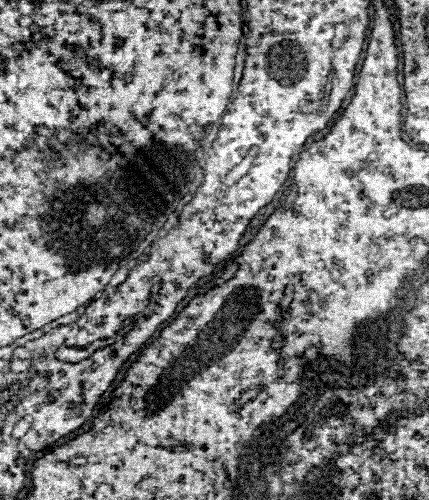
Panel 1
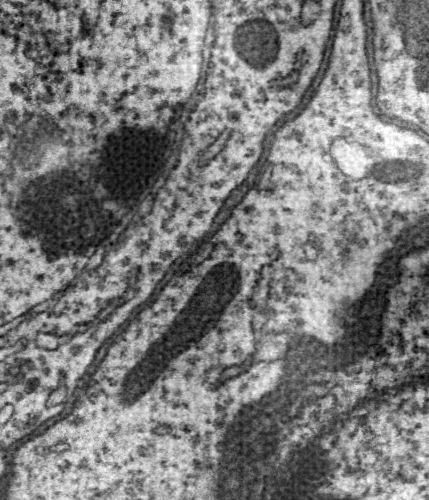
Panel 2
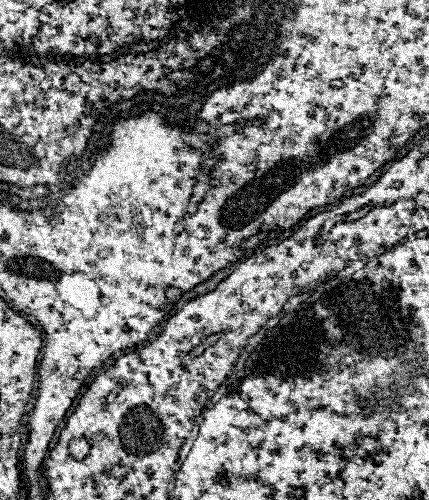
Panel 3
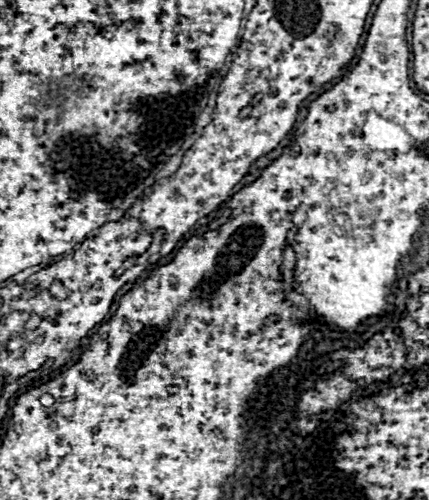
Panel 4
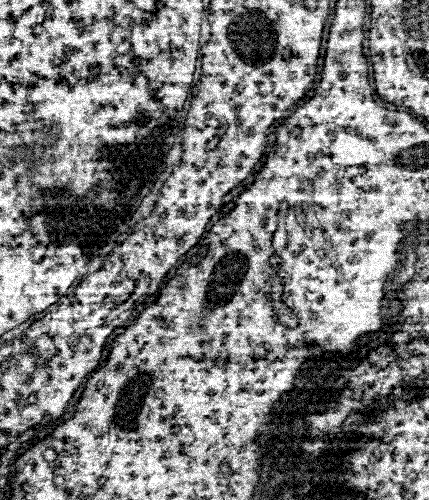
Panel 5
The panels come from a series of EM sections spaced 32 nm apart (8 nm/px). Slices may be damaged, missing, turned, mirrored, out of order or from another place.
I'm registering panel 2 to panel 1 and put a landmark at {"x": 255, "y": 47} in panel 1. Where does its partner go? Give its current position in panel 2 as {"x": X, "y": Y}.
{"x": 223, "y": 27}

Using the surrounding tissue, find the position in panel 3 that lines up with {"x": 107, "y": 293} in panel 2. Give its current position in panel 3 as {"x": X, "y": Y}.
{"x": 353, "y": 230}

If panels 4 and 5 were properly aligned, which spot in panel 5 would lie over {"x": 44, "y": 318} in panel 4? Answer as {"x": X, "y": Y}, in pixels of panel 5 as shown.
{"x": 38, "y": 373}

